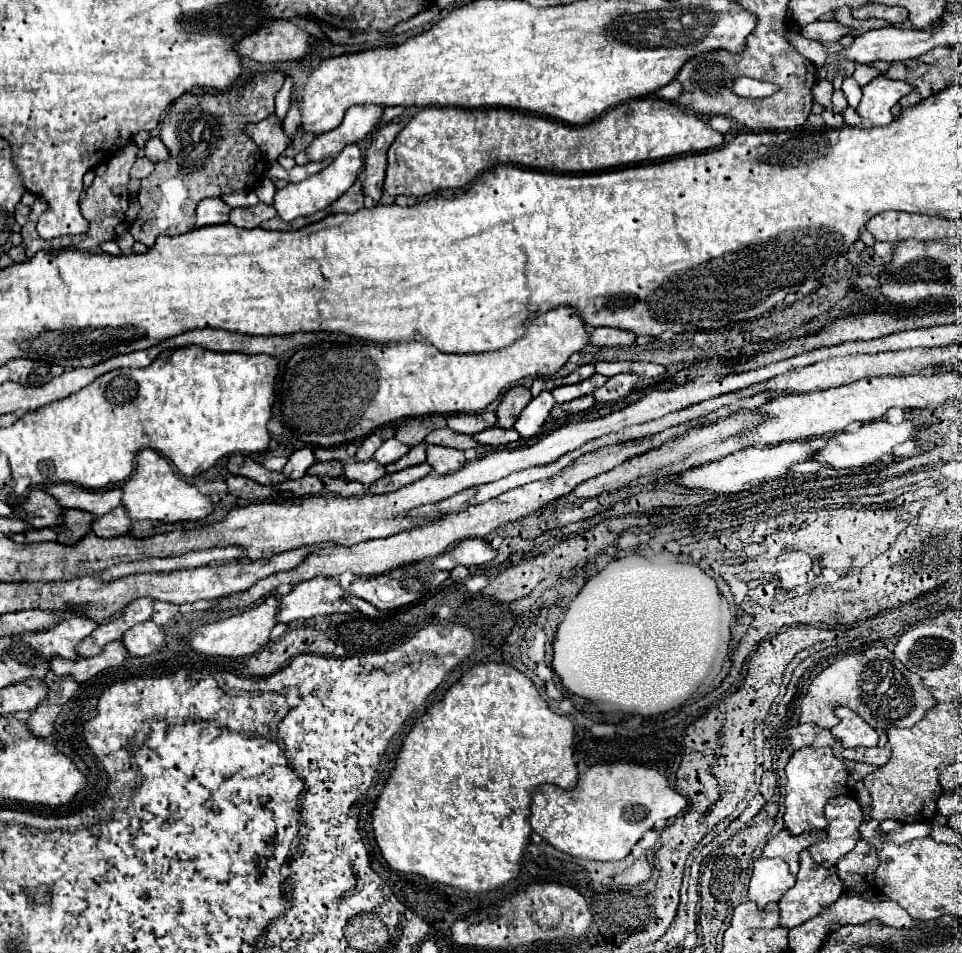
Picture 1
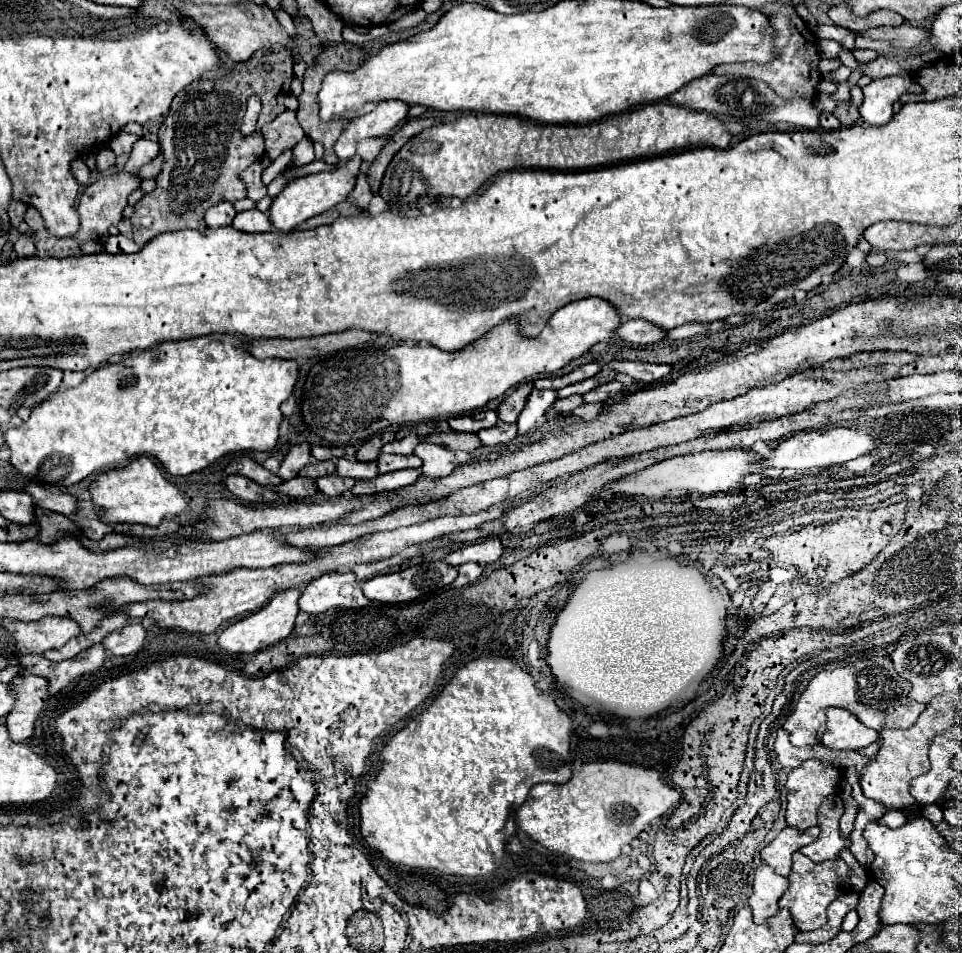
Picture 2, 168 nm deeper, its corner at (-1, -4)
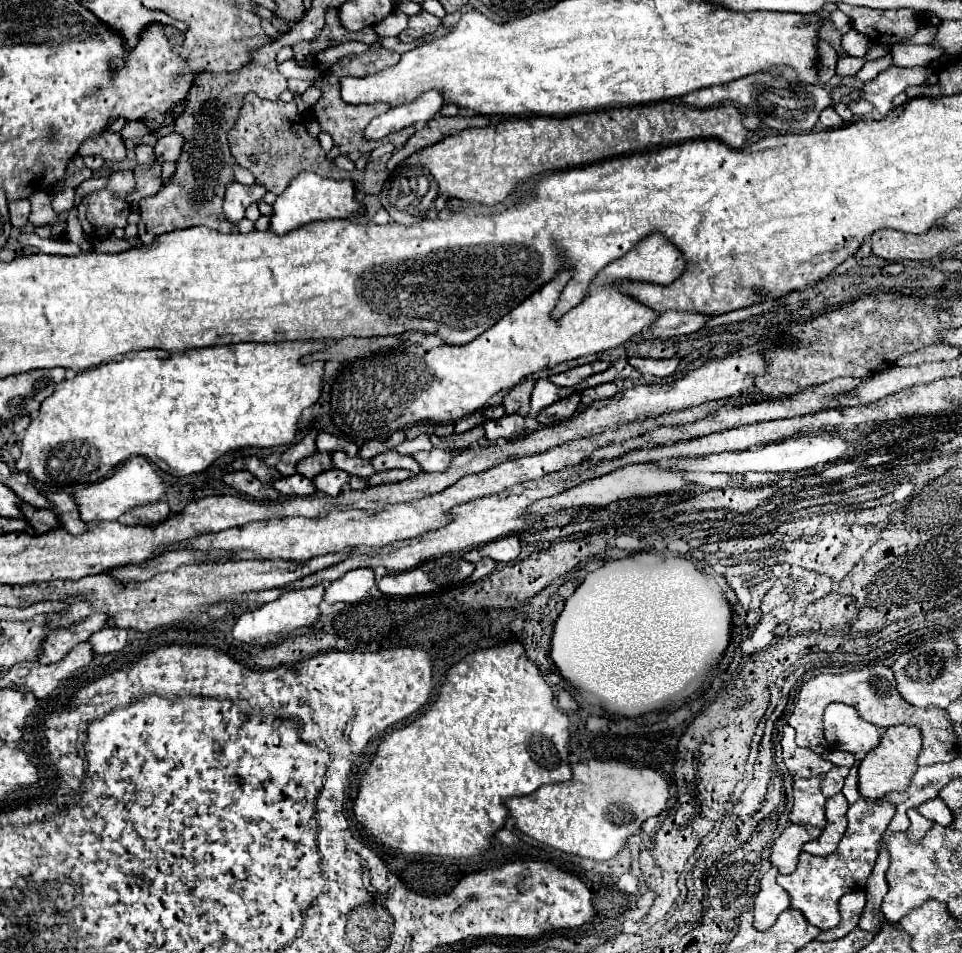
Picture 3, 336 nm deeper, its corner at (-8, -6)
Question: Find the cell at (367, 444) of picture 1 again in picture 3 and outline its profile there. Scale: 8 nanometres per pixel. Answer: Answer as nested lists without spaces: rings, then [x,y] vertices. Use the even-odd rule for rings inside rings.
[[[368,441],[364,447],[362,447],[362,451],[360,451],[360,457],[362,459],[372,459],[374,455],[378,455],[378,453],[384,453],[384,451],[388,451],[390,447],[386,447],[382,441]]]

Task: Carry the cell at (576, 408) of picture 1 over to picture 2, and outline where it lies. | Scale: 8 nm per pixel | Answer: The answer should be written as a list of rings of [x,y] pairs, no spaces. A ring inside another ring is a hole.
[[[571,395],[571,397],[567,397],[567,399],[557,399],[555,405],[553,405],[553,411],[567,415],[567,413],[571,413],[571,411],[573,411],[577,405],[581,405],[581,403],[583,403],[583,397],[581,397],[581,395]]]

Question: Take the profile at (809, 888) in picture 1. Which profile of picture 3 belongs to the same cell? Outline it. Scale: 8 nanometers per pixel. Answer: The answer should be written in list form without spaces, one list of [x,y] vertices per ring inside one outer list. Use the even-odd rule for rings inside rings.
[[[868,801],[854,803],[848,809],[846,835],[842,837],[834,855],[812,857],[810,853],[802,851],[796,871],[792,875],[778,875],[778,883],[788,891],[792,907],[802,911],[802,915],[806,917],[806,921],[810,925],[826,931],[840,923],[838,901],[842,895],[866,887],[866,879],[878,857],[878,843],[880,843],[884,831],[888,829],[894,813],[896,813],[894,805],[890,805],[890,803],[884,803],[884,805],[868,803]]]

